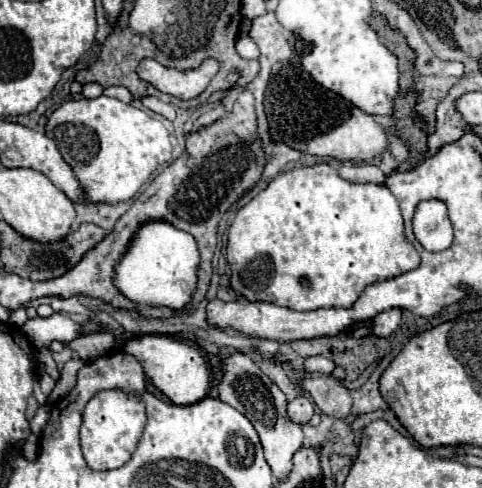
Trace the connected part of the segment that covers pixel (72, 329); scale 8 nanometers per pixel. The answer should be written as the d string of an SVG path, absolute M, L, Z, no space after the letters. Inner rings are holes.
M54 313L48 319L40 319L40 317L28 319L22 331L34 347L50 347L52 341L70 343L82 335L80 323L72 321L68 315L62 313Z

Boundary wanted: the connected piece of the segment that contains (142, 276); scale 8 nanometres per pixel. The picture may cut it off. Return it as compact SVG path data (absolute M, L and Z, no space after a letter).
M166 221L144 223L132 239L122 263L116 267L116 287L134 303L164 305L180 311L196 289L196 267L200 255L190 233L172 227Z

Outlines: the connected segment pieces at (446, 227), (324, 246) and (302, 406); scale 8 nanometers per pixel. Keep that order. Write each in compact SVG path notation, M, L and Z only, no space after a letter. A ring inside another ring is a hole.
M422 201L414 215L414 235L424 249L446 249L452 243L452 225L442 201Z
M320 163L316 167L302 167L302 169L292 169L292 171L286 171L286 173L280 173L276 179L272 179L268 183L266 189L262 189L250 203L246 203L236 213L236 219L232 221L232 225L228 229L226 259L228 259L228 265L232 269L230 287L238 295L246 297L248 301L268 301L268 303L288 307L288 309L294 309L294 311L312 311L312 309L320 309L320 307L348 307L356 301L356 297L362 293L362 289L366 285L376 283L376 281L384 281L384 279L390 279L390 277L398 277L398 275L408 273L408 271L412 271L420 265L418 251L412 247L412 243L404 235L402 213L400 213L398 201L390 193L390 189L386 185L372 185L372 183L352 185L352 183L344 181L328 163Z
M300 395L300 397L296 397L296 399L292 399L292 401L288 403L288 417L290 417L294 423L304 425L304 423L310 421L312 415L314 415L314 403L312 403L308 397Z

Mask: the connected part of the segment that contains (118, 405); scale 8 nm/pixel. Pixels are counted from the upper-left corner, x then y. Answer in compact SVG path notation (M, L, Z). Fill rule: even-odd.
M106 389L106 391L96 393L82 411L82 429L80 429L82 453L88 467L96 471L108 471L108 469L118 469L124 463L128 463L144 433L144 427L146 427L146 405L138 393L128 393L126 389Z

